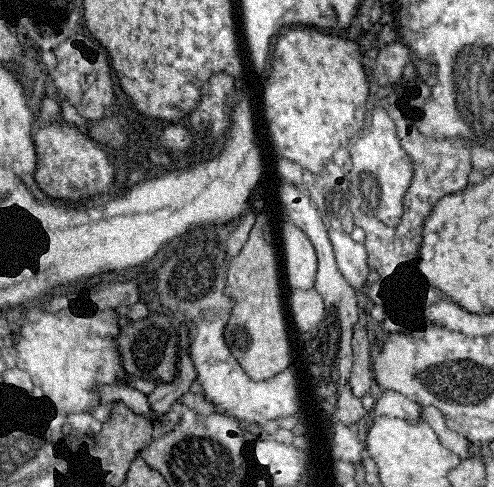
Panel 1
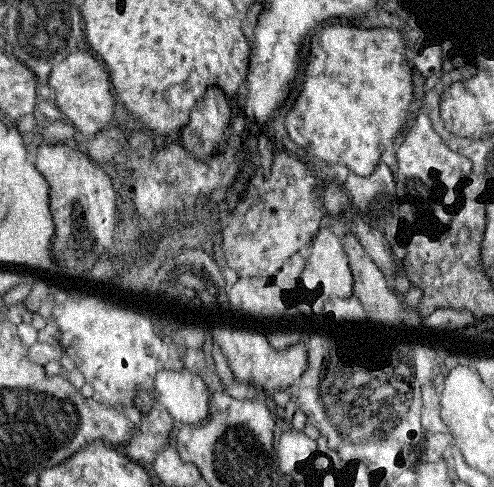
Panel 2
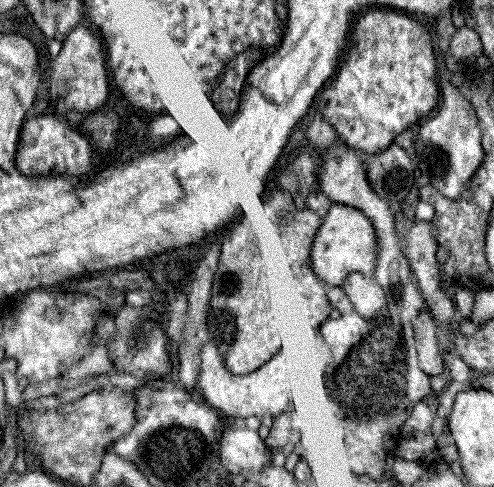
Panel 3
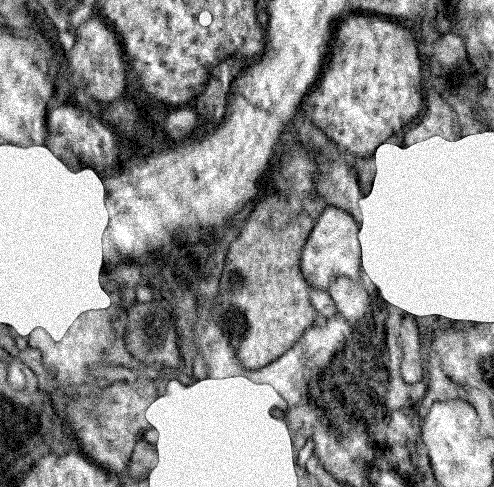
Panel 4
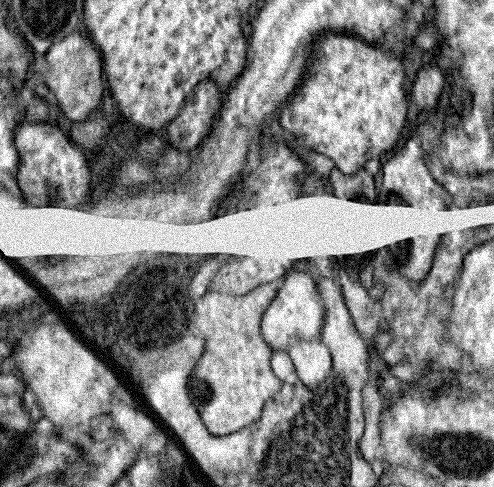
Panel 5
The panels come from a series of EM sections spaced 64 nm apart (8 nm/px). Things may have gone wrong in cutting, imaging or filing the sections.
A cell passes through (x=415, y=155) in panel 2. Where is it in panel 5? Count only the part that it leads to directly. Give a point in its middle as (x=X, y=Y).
(x=412, y=199)

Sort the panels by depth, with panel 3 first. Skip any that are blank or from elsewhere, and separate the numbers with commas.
3, 4, 1, 5, 2

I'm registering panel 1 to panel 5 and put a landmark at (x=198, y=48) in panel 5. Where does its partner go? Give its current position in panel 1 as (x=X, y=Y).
(x=203, y=48)

